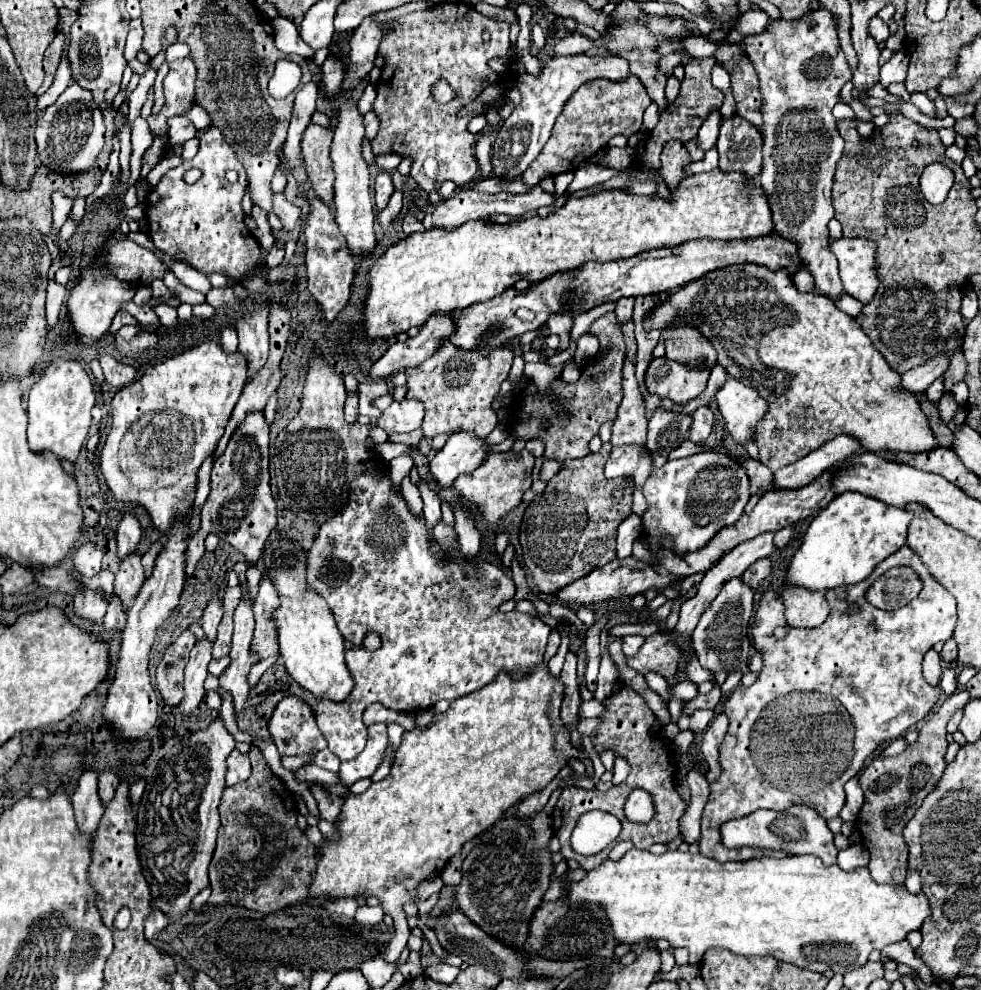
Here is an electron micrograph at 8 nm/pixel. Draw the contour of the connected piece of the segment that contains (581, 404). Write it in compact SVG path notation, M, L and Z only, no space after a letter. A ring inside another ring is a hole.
M614 312L604 314L602 318L598 318L596 322L590 324L588 334L596 336L598 340L604 340L604 348L600 348L596 362L590 362L584 366L584 372L580 372L578 382L574 384L566 384L564 378L556 378L546 392L540 392L540 388L530 380L526 382L524 390L516 396L516 400L508 406L508 412L512 412L512 424L510 424L510 434L514 436L514 440L542 440L546 450L544 450L544 460L568 460L568 458L580 458L586 456L588 450L588 442L592 436L598 434L598 428L604 422L612 422L616 416L616 408L620 406L622 400L622 362L624 362L624 354L626 354L626 346L624 346L624 336L622 336L622 328L616 320Z

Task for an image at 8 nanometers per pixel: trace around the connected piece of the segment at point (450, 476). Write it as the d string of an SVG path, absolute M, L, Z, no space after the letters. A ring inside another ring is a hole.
M460 432L452 434L444 448L430 462L430 474L438 486L448 488L460 474L476 470L486 460L488 446L482 438Z

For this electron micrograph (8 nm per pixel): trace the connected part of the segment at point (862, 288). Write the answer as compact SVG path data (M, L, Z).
M830 238L828 248L838 260L844 292L862 304L870 302L878 288L874 264L876 244L868 238Z

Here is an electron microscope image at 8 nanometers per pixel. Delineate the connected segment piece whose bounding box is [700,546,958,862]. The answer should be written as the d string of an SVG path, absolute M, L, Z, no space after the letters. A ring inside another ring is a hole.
M902 546L896 554L880 562L874 574L848 588L834 588L826 592L826 598L832 606L832 612L826 624L818 628L790 628L784 640L774 638L778 626L786 626L782 600L774 592L766 592L760 608L756 612L756 622L752 628L752 640L758 652L764 654L764 668L760 678L750 688L736 688L730 698L724 702L724 712L730 720L724 742L720 744L720 764L722 774L716 782L710 784L710 798L702 812L702 836L700 836L700 854L714 858L718 862L730 860L748 860L762 856L780 856L774 850L726 850L720 842L720 824L730 818L742 818L758 808L781 812L791 804L808 804L822 818L836 818L844 806L844 784L856 776L866 758L874 754L882 742L896 740L908 732L910 726L920 722L940 700L940 688L930 686L922 676L922 658L924 654L940 640L950 640L956 628L956 600L932 580L930 572L922 566L920 558L908 548ZM907 566L918 572L924 588L922 592L900 610L880 610L866 600L870 584L891 568ZM844 590L846 598L840 600L838 592ZM850 602L860 604L858 616L848 616L846 608ZM790 784L790 788L780 788Z

